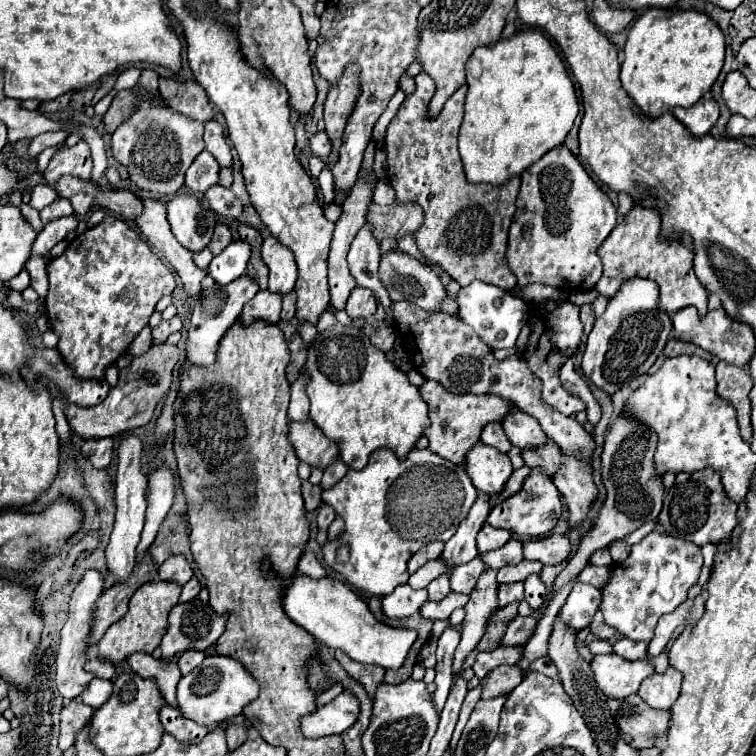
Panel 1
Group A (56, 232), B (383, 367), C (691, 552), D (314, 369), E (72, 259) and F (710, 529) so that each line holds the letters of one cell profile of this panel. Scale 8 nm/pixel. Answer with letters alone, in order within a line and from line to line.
A
B D
C
E
F

